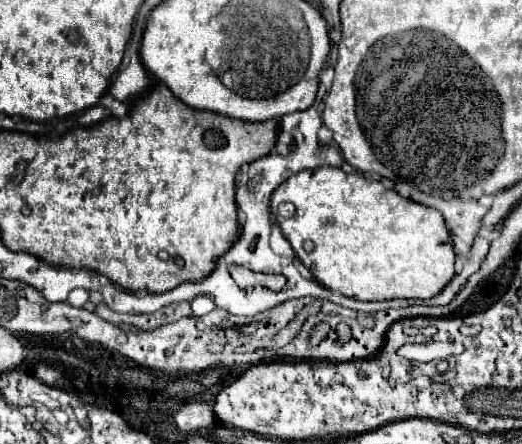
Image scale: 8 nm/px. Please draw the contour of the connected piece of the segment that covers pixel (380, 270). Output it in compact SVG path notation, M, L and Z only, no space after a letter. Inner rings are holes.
M317 167L317 171L299 171L297 175L293 175L293 179L287 179L285 183L281 183L281 187L277 187L277 191L273 191L270 200L270 210L275 217L277 223L283 231L283 237L291 243L295 255L301 259L301 263L313 273L313 277L325 285L331 291L337 291L345 297L355 297L359 301L385 301L385 299L431 299L433 295L437 295L455 275L453 263L455 263L455 253L449 245L449 229L443 221L443 215L437 209L419 205L411 199L401 197L395 189L385 189L379 181L369 181L359 173L345 173L339 167ZM305 241L311 241L315 247L313 251L305 251Z

